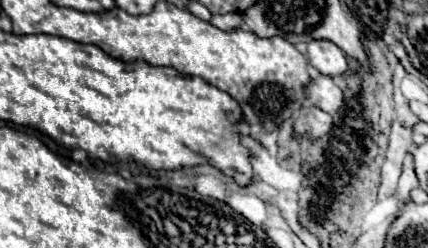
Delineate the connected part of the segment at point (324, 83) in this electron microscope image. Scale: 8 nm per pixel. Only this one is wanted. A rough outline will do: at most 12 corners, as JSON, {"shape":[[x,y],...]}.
{"shape":[[331,76],[307,88],[311,104],[329,114],[343,106],[343,90]]}

